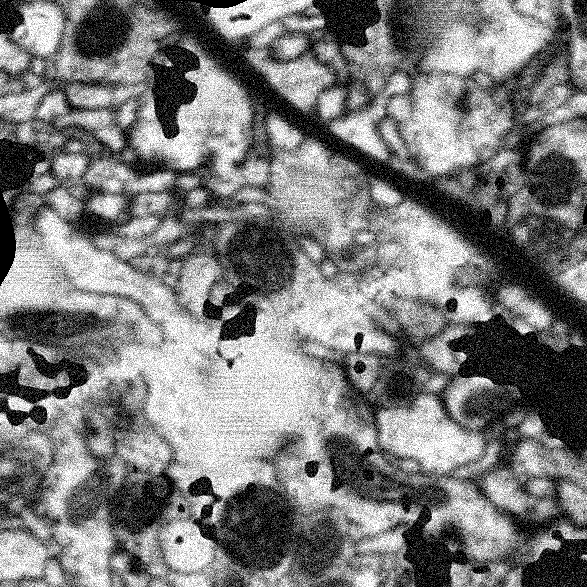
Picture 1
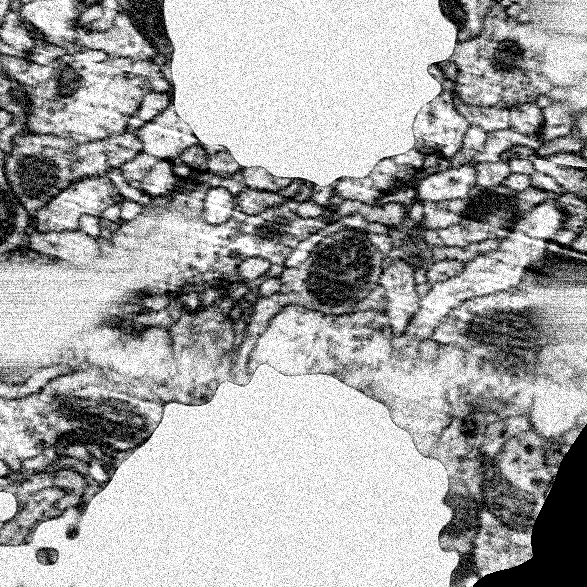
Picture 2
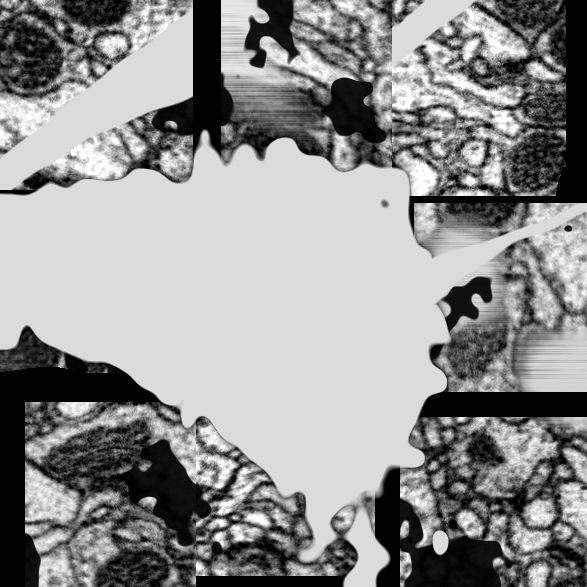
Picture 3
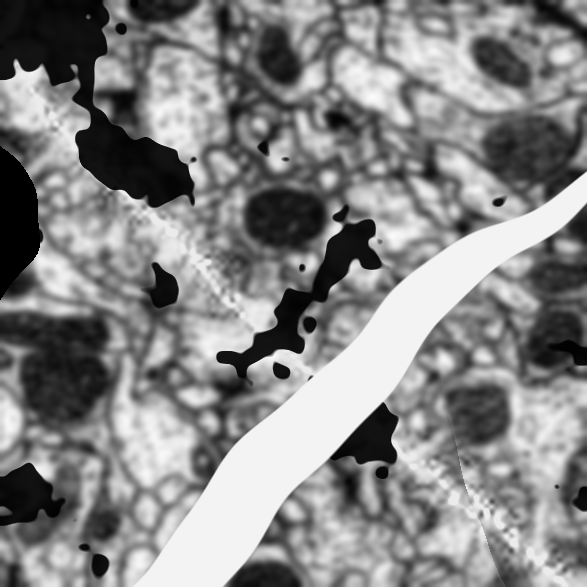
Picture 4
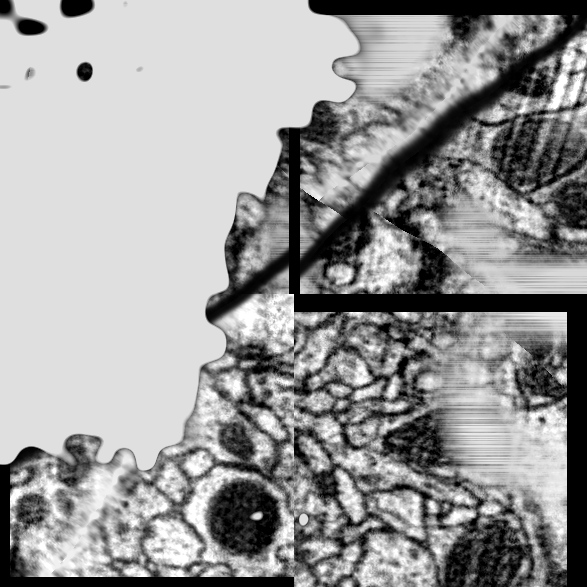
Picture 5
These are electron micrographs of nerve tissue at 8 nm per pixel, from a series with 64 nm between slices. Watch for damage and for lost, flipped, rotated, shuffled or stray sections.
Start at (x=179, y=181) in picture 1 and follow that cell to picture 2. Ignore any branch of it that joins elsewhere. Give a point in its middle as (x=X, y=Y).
(x=406, y=197)

